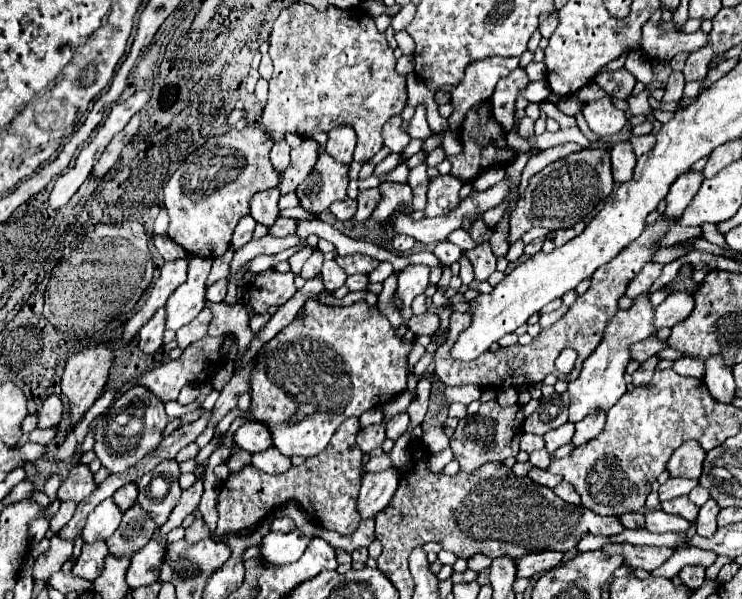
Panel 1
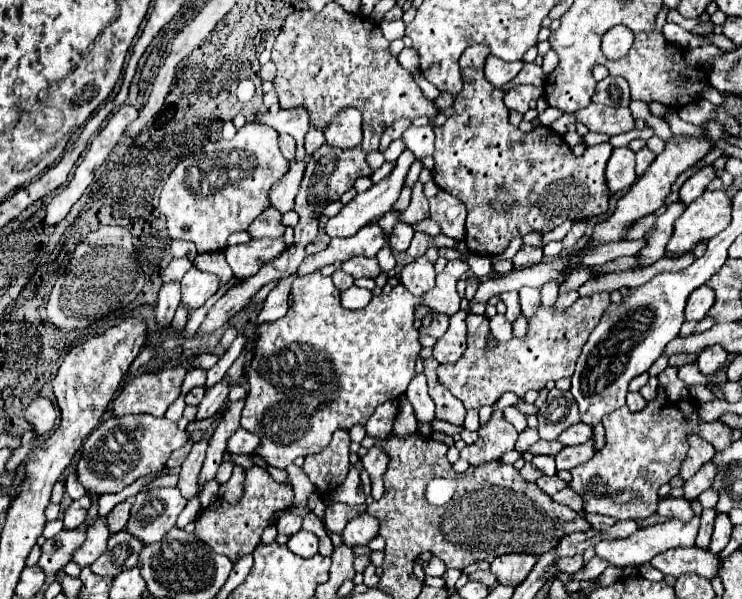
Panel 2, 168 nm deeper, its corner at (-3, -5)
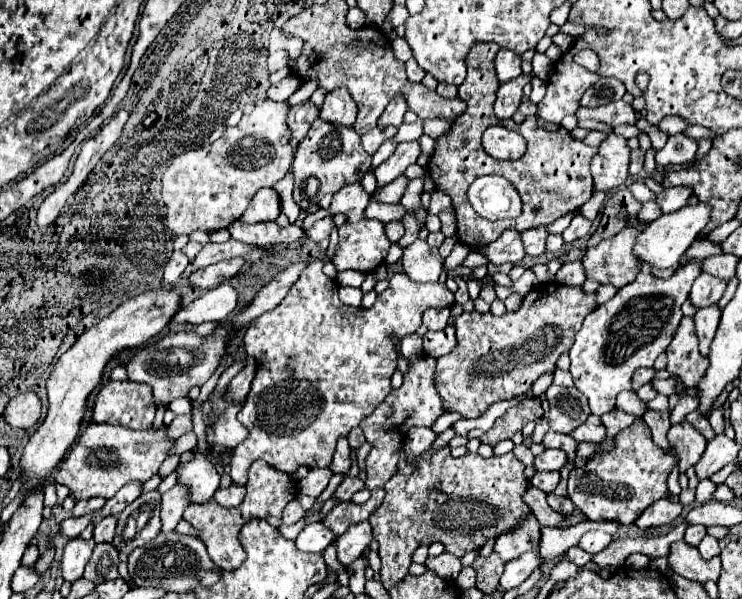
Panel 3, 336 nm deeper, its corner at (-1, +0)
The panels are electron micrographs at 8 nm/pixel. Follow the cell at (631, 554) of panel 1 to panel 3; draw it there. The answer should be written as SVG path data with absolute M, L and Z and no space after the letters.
M676 541L670 547L668 563L674 573L690 579L690 581L718 581L720 577L720 557L714 557L710 561L702 561L698 557L698 549L692 545L686 545L686 541Z

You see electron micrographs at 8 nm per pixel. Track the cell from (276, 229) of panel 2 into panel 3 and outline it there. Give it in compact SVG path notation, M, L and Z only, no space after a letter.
M234 221L228 225L228 231L230 231L232 239L238 239L248 245L260 245L260 247L294 243L304 235L302 227L296 227L296 225L278 227L274 221L272 223L258 223L258 225L242 225L240 221Z

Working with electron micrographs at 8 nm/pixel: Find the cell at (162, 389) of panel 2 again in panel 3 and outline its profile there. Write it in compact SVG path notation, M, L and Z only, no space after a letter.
M108 381L96 395L92 421L130 429L150 429L154 413L150 389L130 381Z

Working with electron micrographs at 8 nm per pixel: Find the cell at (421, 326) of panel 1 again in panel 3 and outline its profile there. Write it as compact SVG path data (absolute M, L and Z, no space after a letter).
M444 307L444 309L428 309L424 313L424 325L430 329L430 331L442 331L448 323L448 317L450 317L450 309Z

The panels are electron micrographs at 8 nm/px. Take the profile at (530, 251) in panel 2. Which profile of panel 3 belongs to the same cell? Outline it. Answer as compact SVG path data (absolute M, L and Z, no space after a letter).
M506 229L496 241L478 247L476 251L484 253L488 257L490 263L494 265L502 265L502 263L520 263L522 257L526 255L520 233L514 229Z

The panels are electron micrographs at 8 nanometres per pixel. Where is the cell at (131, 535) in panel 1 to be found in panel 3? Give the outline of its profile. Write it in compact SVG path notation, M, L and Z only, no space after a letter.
M100 543L94 547L94 553L84 569L84 579L92 583L102 583L118 577L118 559L120 553L110 543Z

